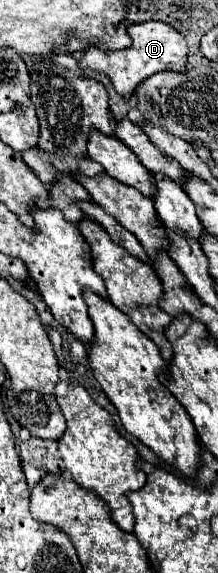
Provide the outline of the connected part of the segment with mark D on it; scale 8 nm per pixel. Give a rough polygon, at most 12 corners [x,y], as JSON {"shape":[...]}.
{"shape":[[162,21],[128,25],[132,45],[88,47],[80,69],[122,97],[158,71],[186,71],[188,45]]}

